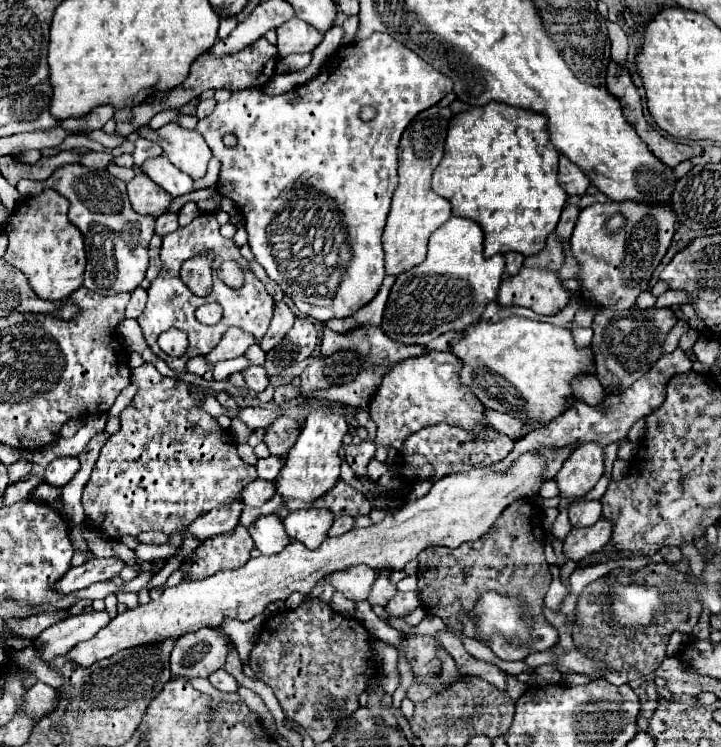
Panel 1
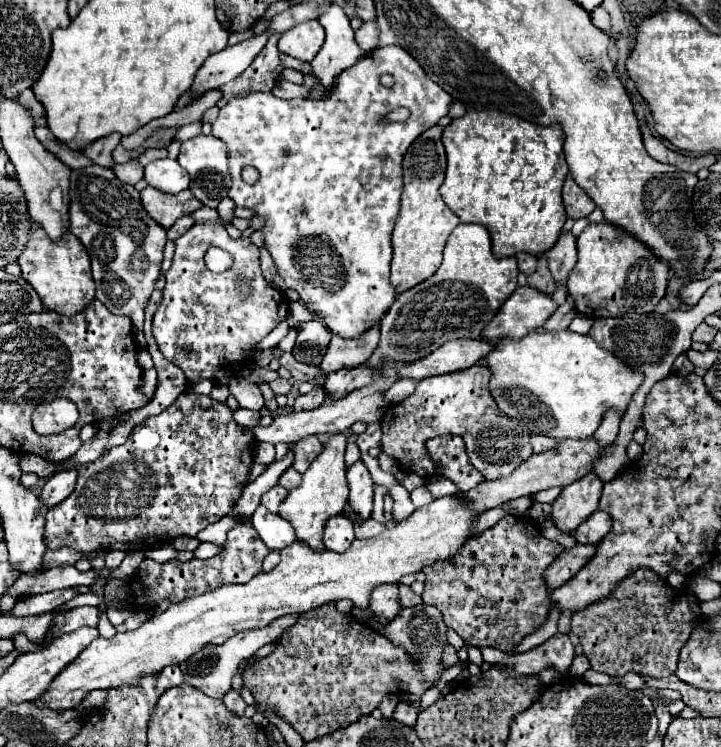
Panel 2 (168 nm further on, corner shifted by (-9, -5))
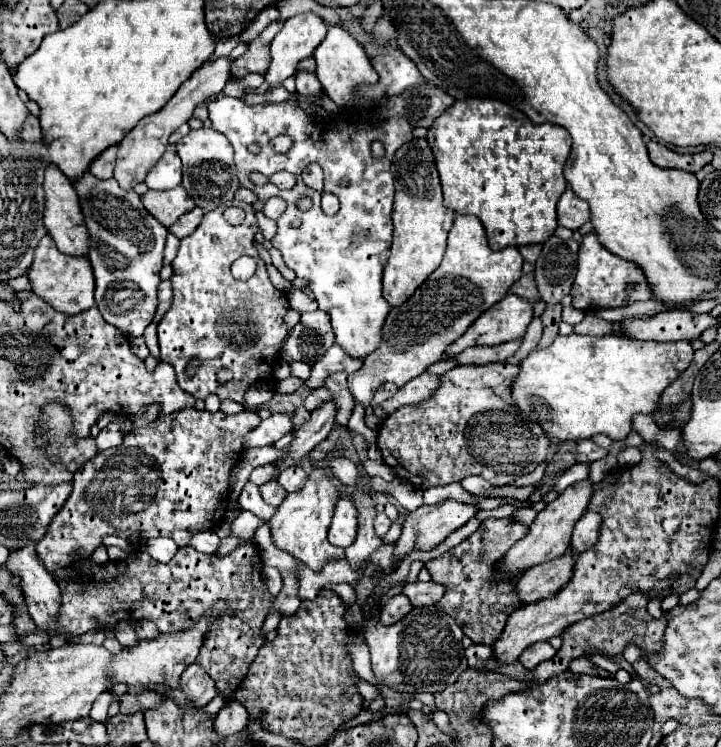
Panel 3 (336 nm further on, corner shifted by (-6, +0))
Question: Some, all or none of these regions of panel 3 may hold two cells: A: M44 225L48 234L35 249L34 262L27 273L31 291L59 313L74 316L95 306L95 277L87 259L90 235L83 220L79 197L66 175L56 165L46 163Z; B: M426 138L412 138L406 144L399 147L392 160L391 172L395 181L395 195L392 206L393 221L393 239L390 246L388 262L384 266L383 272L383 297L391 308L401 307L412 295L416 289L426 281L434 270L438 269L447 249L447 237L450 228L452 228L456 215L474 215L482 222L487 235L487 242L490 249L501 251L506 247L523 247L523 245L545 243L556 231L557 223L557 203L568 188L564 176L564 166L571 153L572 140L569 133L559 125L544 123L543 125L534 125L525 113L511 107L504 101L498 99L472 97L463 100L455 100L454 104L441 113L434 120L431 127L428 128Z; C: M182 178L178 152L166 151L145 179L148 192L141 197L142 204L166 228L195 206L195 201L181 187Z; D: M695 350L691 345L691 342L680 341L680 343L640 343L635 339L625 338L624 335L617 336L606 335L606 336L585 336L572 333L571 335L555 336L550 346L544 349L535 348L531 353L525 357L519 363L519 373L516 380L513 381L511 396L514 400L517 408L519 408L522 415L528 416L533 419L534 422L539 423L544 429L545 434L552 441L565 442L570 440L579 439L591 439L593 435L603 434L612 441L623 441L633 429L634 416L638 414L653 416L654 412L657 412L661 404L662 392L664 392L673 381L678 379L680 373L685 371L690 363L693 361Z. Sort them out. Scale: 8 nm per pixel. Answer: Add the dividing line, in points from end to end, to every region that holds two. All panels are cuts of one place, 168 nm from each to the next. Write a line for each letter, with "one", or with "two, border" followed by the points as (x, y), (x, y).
A: two, border (48, 233), (55, 246), (62, 252), (86, 257)
B: two, border (425, 138), (435, 162), (442, 192), (442, 202), (456, 214)
C: two, border (180, 186), (165, 190), (148, 190)
D: one

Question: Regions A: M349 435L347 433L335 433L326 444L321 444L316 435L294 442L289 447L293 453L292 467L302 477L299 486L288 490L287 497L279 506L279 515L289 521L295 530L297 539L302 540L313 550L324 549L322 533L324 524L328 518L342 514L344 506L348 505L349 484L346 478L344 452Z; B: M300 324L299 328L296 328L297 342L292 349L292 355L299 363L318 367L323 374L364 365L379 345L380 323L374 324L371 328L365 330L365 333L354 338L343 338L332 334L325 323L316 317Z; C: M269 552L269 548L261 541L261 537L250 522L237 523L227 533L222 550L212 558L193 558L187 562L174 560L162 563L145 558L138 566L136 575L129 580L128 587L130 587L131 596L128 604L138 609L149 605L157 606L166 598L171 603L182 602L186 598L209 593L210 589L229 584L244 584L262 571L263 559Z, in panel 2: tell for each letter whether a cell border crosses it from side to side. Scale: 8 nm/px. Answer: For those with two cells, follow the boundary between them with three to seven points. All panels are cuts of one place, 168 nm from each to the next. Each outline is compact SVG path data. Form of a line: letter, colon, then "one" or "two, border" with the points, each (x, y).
A: two, border (322, 444), (320, 451), (302, 475)
B: two, border (334, 335), (325, 348), (319, 367)
C: one

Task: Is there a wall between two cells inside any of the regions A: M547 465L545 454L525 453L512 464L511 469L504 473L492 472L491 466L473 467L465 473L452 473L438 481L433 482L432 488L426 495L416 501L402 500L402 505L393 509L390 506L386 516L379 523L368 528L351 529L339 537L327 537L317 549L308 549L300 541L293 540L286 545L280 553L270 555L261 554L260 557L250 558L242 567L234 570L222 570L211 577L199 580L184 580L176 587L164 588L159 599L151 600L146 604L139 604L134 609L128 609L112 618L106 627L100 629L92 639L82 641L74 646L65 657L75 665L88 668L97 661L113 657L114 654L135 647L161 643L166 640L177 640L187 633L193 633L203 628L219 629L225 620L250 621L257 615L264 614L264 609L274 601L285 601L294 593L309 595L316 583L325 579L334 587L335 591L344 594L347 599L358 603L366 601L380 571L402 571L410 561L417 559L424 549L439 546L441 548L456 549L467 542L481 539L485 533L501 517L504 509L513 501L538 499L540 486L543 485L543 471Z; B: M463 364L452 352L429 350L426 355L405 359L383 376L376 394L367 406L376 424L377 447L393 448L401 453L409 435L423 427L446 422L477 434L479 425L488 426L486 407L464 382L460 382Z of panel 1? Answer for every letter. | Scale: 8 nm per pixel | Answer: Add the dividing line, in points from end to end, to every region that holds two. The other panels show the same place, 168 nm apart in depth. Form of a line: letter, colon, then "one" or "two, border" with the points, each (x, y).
A: two, border (379, 573), (373, 568), (360, 563), (355, 567), (334, 572), (324, 578)
B: one

